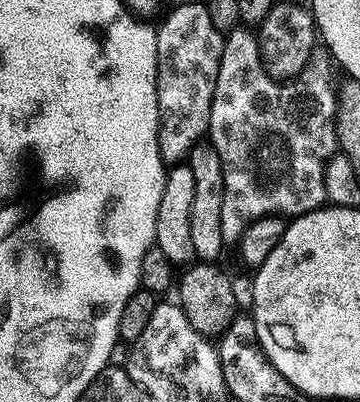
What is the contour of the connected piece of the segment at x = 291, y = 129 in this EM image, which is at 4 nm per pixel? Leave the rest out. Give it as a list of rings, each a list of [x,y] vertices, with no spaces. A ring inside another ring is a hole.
[[[239,26],[225,33],[222,42],[220,70],[216,74],[216,90],[212,98],[208,140],[214,145],[216,154],[220,154],[220,166],[224,170],[224,207],[220,209],[220,234],[224,234],[224,242],[227,246],[237,245],[241,241],[246,227],[260,218],[265,216],[285,216],[287,218],[303,216],[305,212],[316,210],[327,203],[323,176],[324,158],[333,156],[338,148],[338,135],[334,132],[334,111],[338,108],[338,100],[334,84],[330,82],[330,68],[332,69],[332,60],[329,55],[315,54],[306,63],[306,69],[293,82],[279,82],[272,79],[264,70],[258,49],[258,37],[253,31],[247,27]]]

